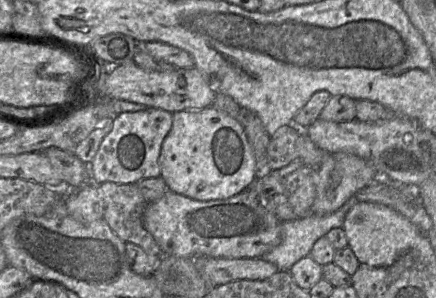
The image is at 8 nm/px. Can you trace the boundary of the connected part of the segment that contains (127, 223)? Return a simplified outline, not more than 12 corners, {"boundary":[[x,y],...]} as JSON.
{"boundary":[[103,182],[103,218],[124,242],[162,255],[135,183]]}

